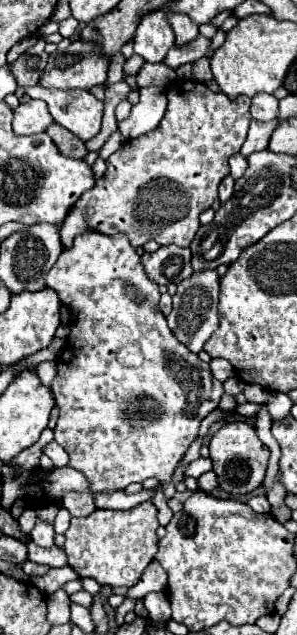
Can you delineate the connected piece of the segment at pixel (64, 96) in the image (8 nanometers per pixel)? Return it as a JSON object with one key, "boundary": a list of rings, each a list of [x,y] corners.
{"boundary":[[[41,86],[23,88],[31,98],[45,100],[57,124],[71,130],[83,140],[91,140],[101,128],[103,102],[89,90],[47,90]]]}

